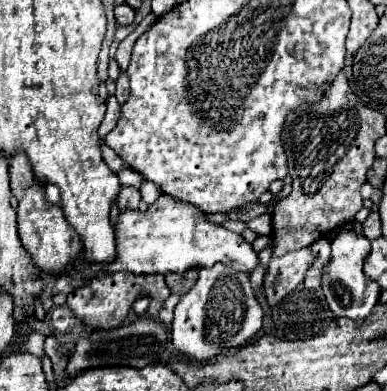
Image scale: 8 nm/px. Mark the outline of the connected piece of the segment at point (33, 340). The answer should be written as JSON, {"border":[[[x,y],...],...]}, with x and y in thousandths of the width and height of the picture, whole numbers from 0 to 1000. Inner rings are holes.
{"border":[[[109,852],[62,857],[62,898],[83,903],[93,913],[114,913],[114,857]]]}

